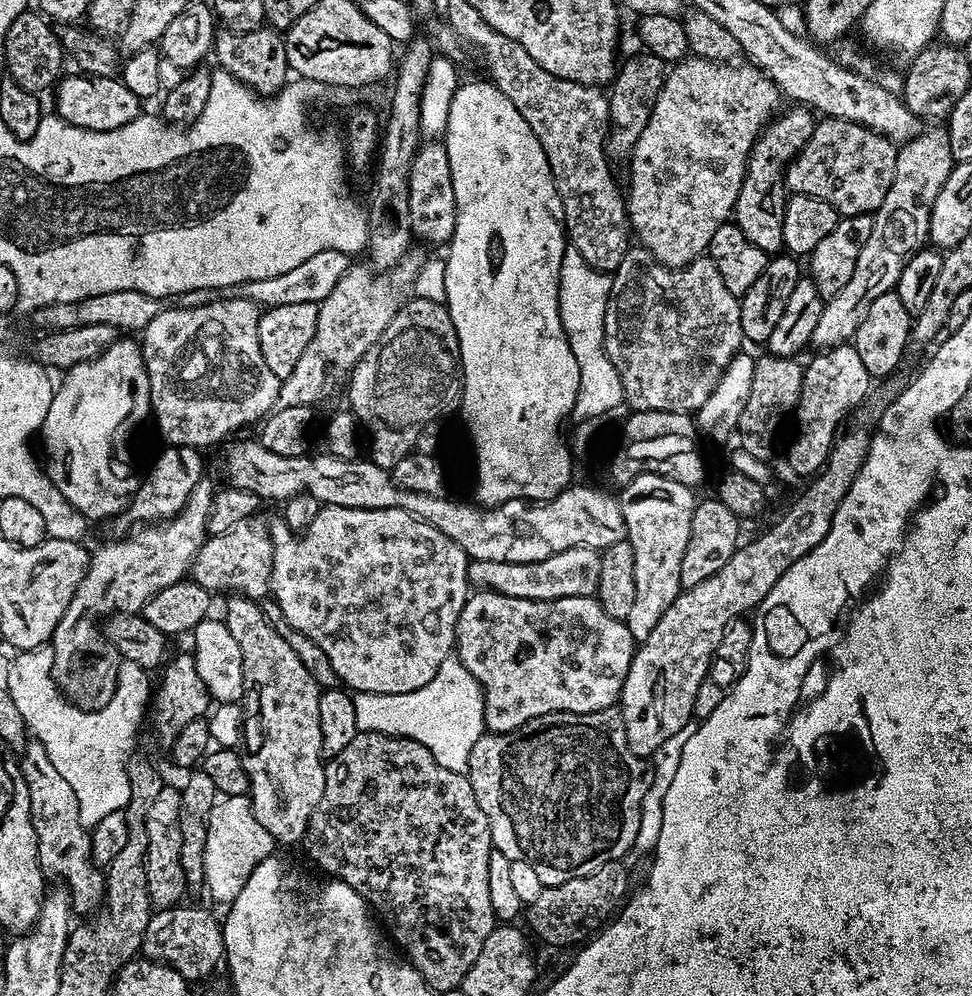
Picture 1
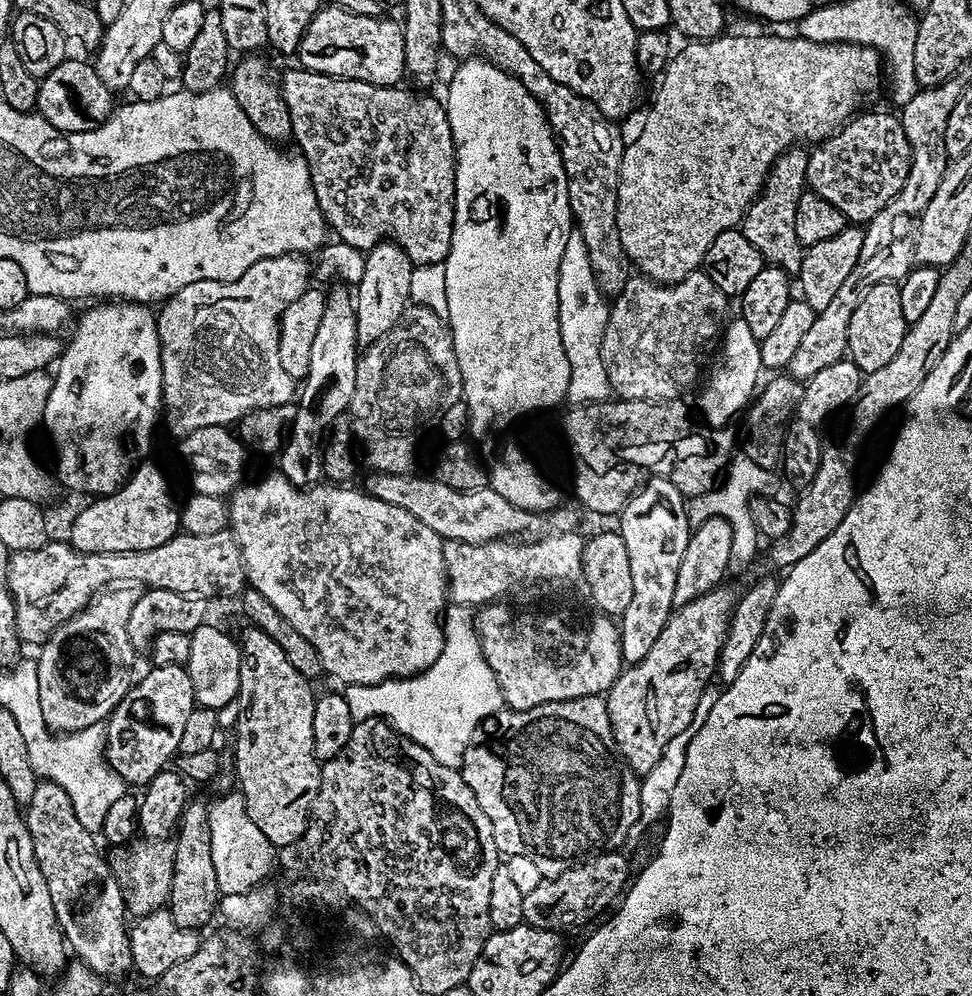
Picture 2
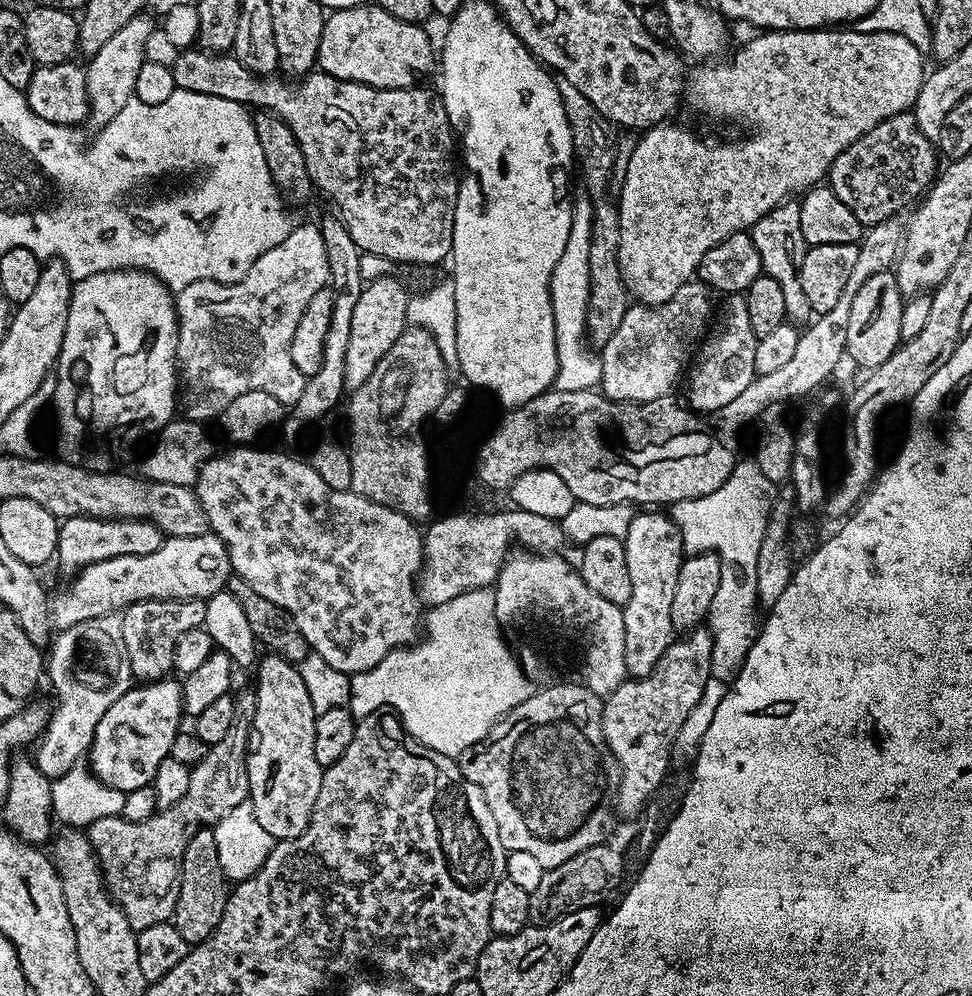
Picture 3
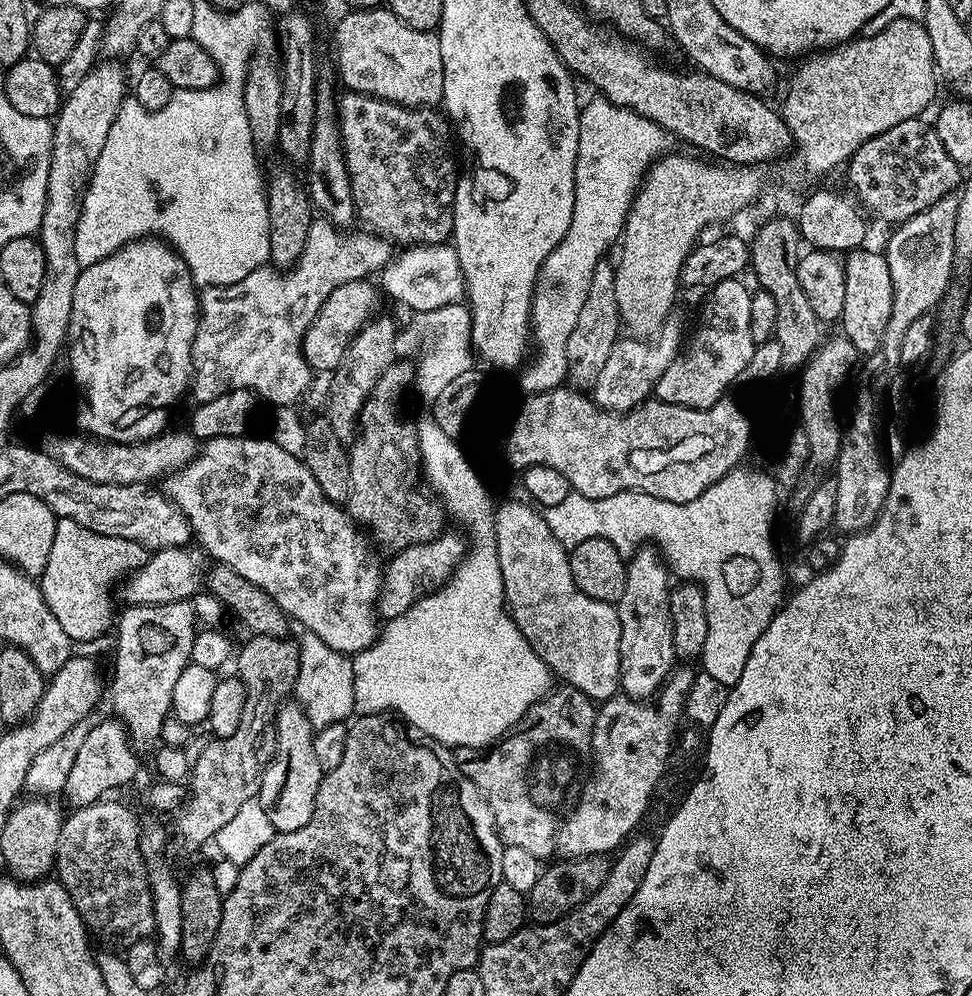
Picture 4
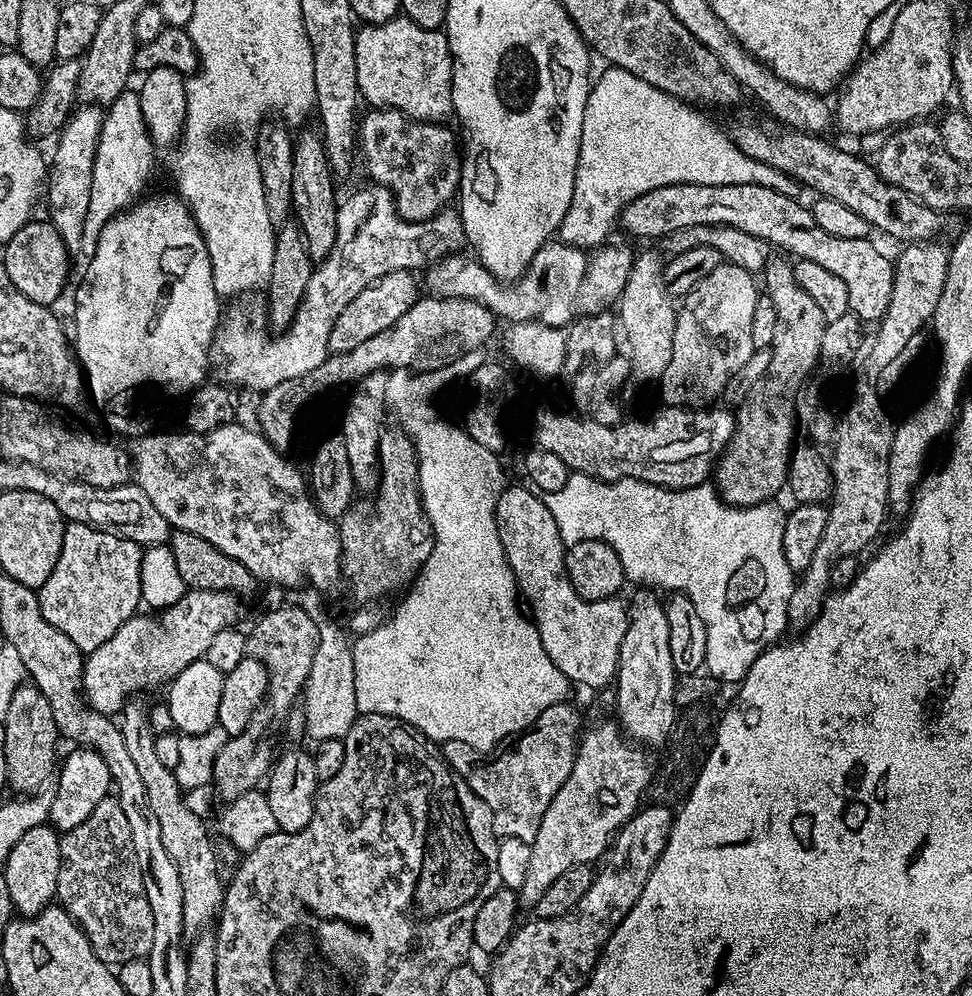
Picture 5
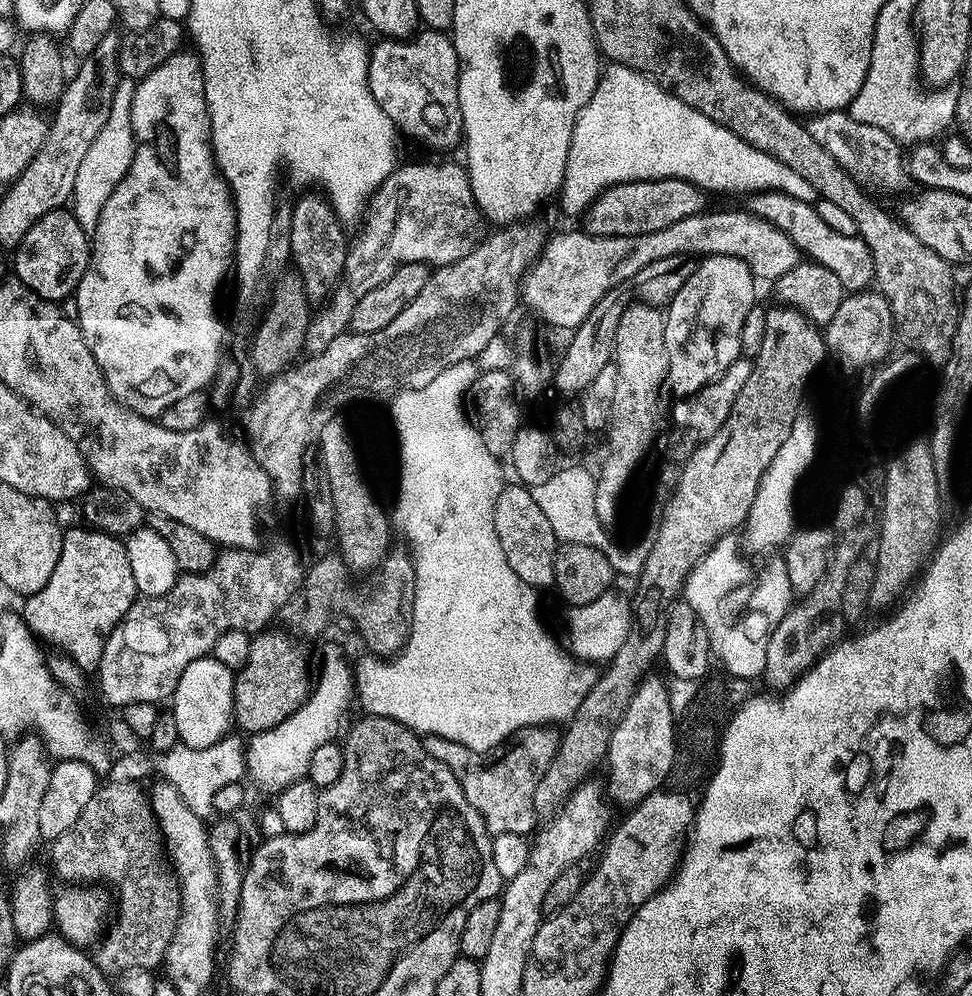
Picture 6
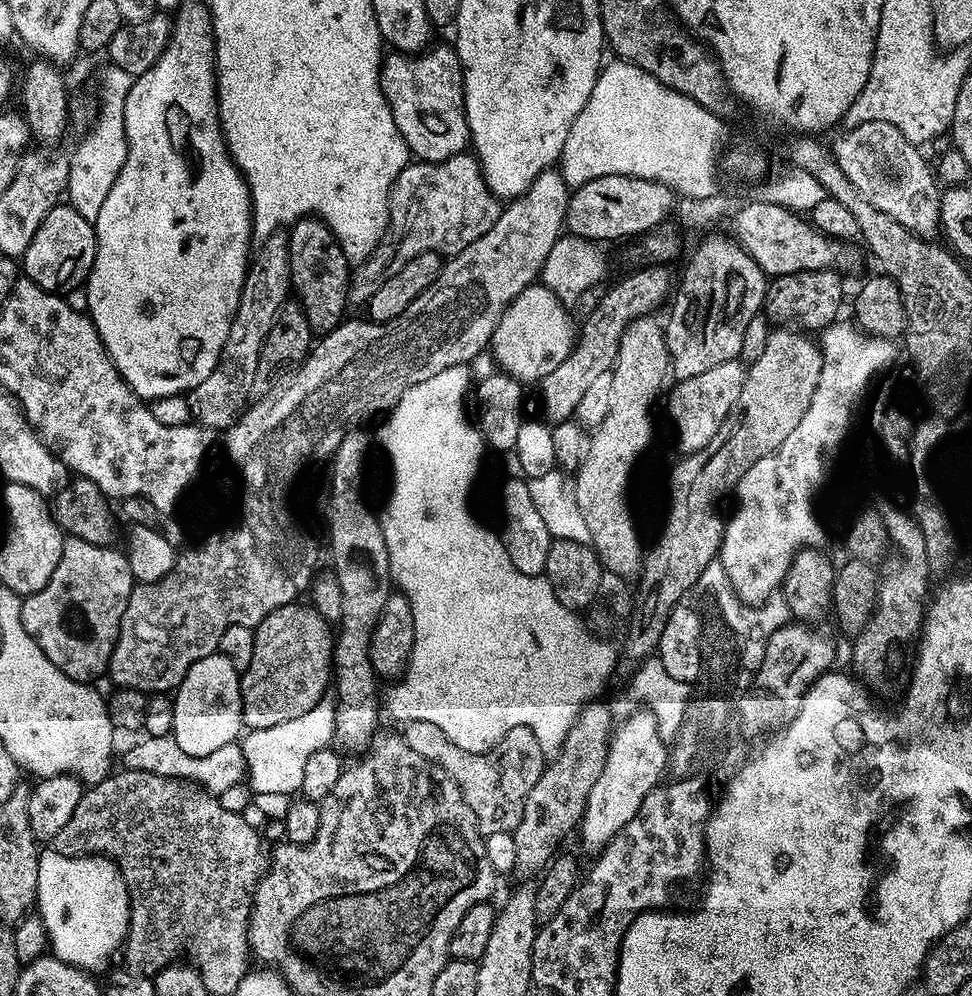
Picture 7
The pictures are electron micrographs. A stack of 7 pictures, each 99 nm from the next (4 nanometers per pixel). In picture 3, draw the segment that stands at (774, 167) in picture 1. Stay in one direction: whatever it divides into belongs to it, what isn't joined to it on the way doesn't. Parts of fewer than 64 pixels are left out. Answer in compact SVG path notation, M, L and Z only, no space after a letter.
M796 202L779 204L774 210L767 212L758 222L753 224L750 235L754 247L758 249L758 258L763 275L774 278L778 287L782 289L782 295L786 302L786 317L796 326L804 326L813 319L814 313L806 293L802 291L802 278L798 267L797 257L792 257L792 248L803 249L805 247L802 238L802 214L800 205Z

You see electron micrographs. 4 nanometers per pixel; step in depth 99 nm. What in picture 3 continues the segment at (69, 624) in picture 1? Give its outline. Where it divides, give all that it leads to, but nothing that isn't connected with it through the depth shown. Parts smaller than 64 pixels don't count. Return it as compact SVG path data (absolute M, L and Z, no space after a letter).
M113 614L61 628L47 649L46 680L52 683L57 704L52 716L50 712L47 717L46 729L34 755L34 763L46 777L64 776L87 757L102 714L133 687L130 654L126 654L120 621L121 617Z

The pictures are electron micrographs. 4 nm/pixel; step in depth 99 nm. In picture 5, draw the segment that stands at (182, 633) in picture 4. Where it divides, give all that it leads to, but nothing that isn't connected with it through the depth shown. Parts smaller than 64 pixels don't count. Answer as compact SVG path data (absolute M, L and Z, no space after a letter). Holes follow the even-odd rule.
M136 698L129 699L118 720L120 733L126 742L126 751L134 761L134 767L146 786L146 798L150 798L150 810L158 818L158 831L162 833L162 846L170 854L170 862L178 870L178 882L182 882L182 914L185 929L204 930L219 917L224 906L226 891L225 877L220 877L220 864L216 861L216 848L208 837L205 821L190 806L186 806L184 792L173 769L162 766L156 757L154 742L156 736L148 721L148 708L140 705ZM124 716L124 717L123 717Z

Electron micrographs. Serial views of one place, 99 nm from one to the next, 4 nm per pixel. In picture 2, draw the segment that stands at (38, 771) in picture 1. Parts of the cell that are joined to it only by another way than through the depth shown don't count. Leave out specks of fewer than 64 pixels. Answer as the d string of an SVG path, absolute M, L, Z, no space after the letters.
M39 781L31 802L26 806L24 817L25 824L30 830L31 840L34 842L35 860L46 880L50 900L54 905L55 916L59 920L65 941L71 948L73 955L81 963L90 966L101 978L108 980L120 978L127 971L130 972L133 967L124 892L111 870L109 859L104 852L102 854L96 842L95 833L86 830L74 813L70 796L52 781Z

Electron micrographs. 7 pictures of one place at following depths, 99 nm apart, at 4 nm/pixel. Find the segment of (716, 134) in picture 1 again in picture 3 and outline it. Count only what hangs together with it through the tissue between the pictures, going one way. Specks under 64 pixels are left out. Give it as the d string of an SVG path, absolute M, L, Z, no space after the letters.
M829 26L826 28L794 28L791 30L764 30L753 40L748 40L725 64L720 62L704 62L701 68L691 69L686 80L686 100L693 104L700 112L708 116L721 116L724 120L737 120L745 124L752 133L745 140L737 144L711 144L708 140L699 140L688 128L683 128L677 122L665 122L656 124L647 129L644 136L637 142L632 153L628 156L628 165L624 168L624 181L620 184L620 198L618 207L620 213L621 242L618 243L618 266L621 268L622 282L625 284L629 297L633 301L642 304L661 304L674 294L683 284L689 283L697 275L702 254L710 250L710 246L718 246L730 234L751 229L770 210L774 210L779 204L785 203L789 198L797 194L803 194L809 188L815 188L827 177L828 167L862 134L874 130L878 122L886 118L894 118L898 114L909 111L915 105L918 98L918 90L922 90L922 82L926 75L924 68L925 53L910 42L902 34L893 32L861 32L856 26Z

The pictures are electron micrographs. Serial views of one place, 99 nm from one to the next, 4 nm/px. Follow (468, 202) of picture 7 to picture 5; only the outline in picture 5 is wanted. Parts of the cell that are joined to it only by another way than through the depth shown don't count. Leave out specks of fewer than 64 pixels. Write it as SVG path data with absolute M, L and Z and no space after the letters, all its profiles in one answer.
M371 186L372 188L360 188L348 201L341 203L336 210L336 238L338 246L313 267L312 277L306 286L304 303L296 311L294 322L284 331L279 333L277 340L268 340L269 329L263 315L256 316L248 324L245 332L240 332L240 320L236 316L225 315L221 319L217 329L216 337L212 339L212 351L210 353L210 364L221 381L225 385L245 384L253 388L256 394L269 392L274 386L278 386L287 380L299 380L301 376L310 374L322 362L327 360L330 353L328 343L330 342L330 330L334 330L334 322L338 322L338 314L366 290L374 281L380 280L391 272L403 272L405 270L427 269L429 264L441 260L443 256L455 256L465 247L464 223L460 220L459 211L443 210L428 220L412 223L401 219L396 209L394 193L389 188Z

